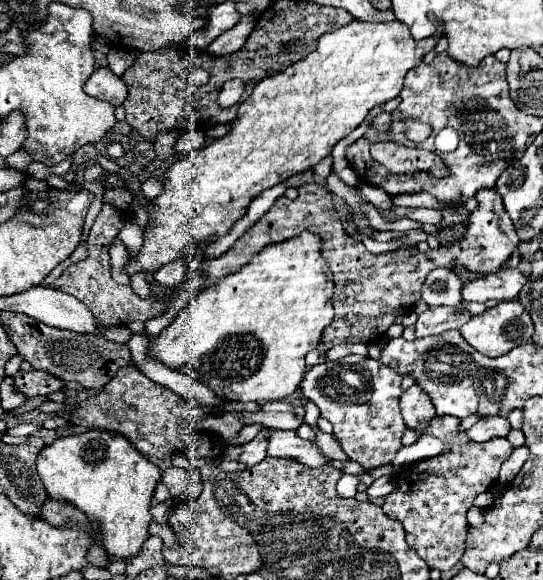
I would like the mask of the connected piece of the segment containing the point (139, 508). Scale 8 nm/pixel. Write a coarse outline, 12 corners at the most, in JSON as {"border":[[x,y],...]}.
{"border":[[124,435],[58,437],[36,469],[112,557],[150,537],[160,469]]}

